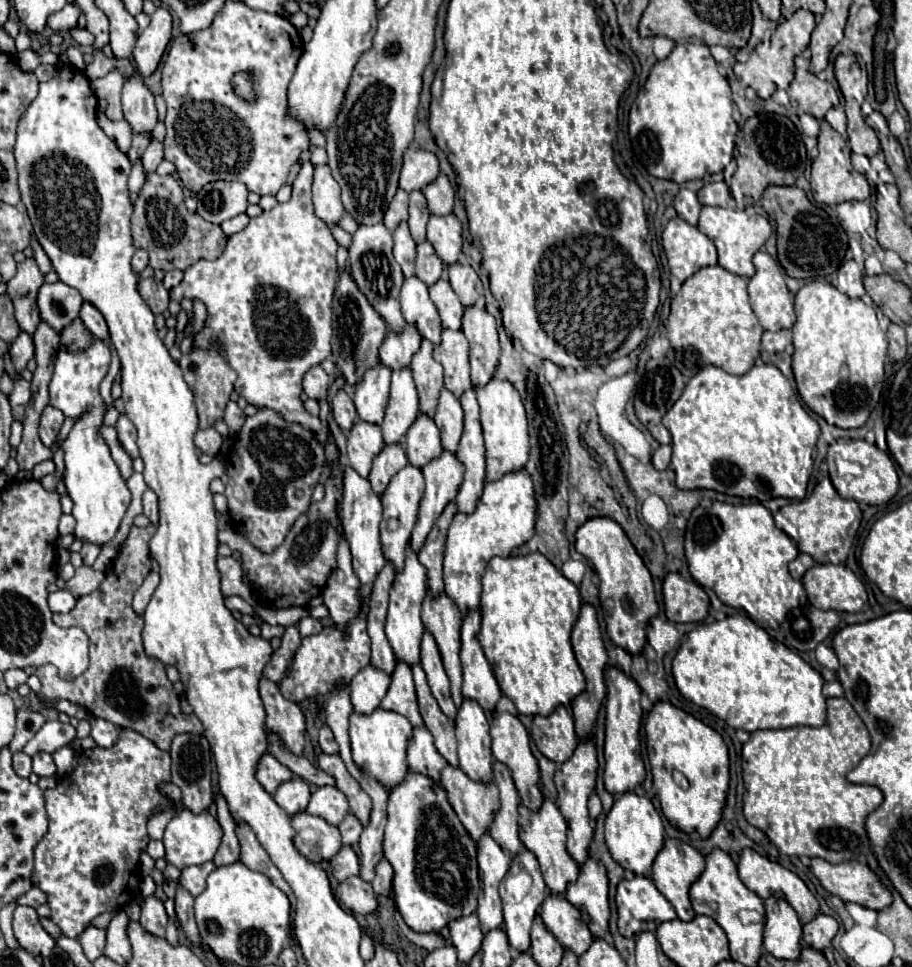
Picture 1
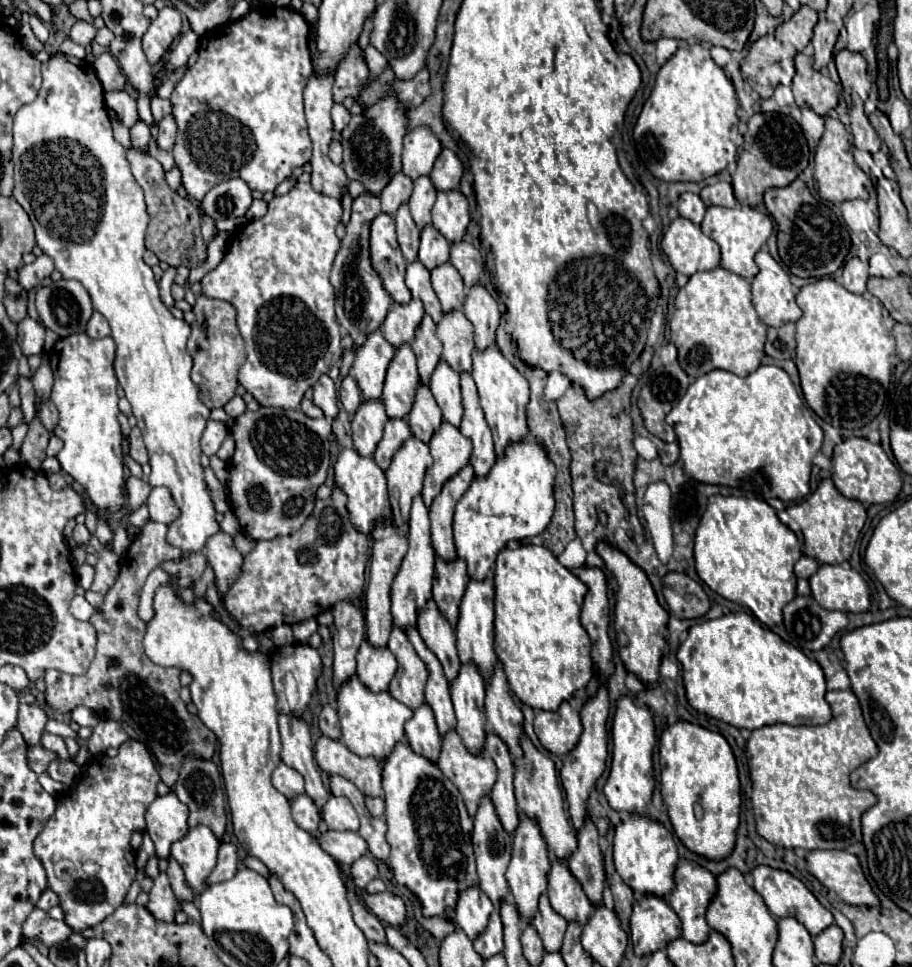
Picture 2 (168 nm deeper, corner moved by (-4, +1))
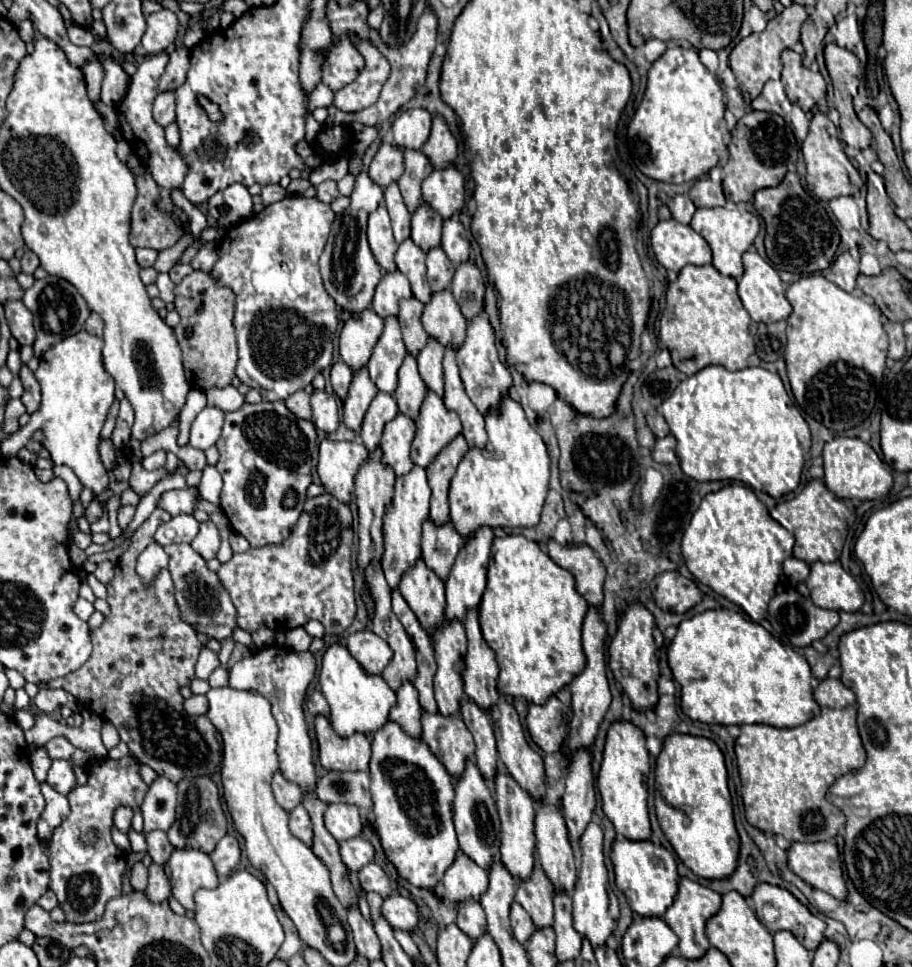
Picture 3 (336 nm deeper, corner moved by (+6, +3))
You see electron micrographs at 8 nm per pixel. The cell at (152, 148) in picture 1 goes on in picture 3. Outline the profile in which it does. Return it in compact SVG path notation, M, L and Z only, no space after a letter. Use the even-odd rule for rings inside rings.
M168 91L168 93L160 93L158 97L156 97L156 101L154 101L154 121L160 125L160 127L168 127L172 121L174 121L174 117L176 117L176 113L174 113L174 95L172 95L172 91Z

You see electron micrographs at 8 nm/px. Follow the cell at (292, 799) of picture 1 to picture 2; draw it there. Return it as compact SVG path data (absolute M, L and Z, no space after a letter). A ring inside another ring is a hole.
M300 795L298 799L292 801L292 817L298 823L298 827L302 827L304 831L316 835L318 833L318 809L314 805L314 801L308 795Z

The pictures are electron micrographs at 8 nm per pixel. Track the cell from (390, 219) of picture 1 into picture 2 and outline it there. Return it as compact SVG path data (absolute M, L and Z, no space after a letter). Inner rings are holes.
M402 171L392 175L392 179L388 181L388 187L384 187L384 191L380 193L382 199L382 213L394 215L400 207L400 203L408 201L412 195L412 179L408 179L408 175L404 175Z

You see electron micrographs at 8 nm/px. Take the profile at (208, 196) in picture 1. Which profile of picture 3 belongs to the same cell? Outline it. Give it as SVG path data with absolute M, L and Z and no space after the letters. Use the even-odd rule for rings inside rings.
M234 183L208 199L208 215L218 221L222 227L230 227L252 215L252 197L248 189L240 183Z

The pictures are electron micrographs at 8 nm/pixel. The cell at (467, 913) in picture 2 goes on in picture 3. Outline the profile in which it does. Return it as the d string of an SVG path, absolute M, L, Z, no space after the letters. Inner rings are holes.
M460 851L454 865L446 871L442 883L446 887L446 897L452 905L458 905L466 899L480 901L480 895L486 893L488 871L474 865L474 861L470 861L470 857Z

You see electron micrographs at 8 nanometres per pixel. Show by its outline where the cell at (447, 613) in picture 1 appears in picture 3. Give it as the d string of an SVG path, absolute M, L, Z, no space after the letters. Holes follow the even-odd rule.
M426 521L422 531L422 561L438 575L438 579L448 579L454 559L464 545L466 541L454 531L450 523L436 527Z

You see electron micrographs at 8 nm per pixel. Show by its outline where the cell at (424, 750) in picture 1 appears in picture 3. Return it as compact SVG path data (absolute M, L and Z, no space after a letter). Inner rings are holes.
M404 683L398 691L398 705L390 711L390 721L396 721L406 735L410 737L420 737L422 733L422 705L418 703L418 691L414 689L412 683Z

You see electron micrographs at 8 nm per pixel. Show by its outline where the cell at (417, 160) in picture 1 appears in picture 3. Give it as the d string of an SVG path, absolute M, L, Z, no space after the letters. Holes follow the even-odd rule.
M408 109L400 113L392 125L394 131L394 147L406 149L422 149L422 145L430 137L432 117L424 109Z

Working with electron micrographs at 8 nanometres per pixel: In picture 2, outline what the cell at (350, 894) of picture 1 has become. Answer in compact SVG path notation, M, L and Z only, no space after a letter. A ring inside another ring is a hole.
M384 891L384 893L362 893L362 901L366 903L366 907L382 921L388 923L392 927L400 927L406 921L406 905L404 901L394 895L392 891Z

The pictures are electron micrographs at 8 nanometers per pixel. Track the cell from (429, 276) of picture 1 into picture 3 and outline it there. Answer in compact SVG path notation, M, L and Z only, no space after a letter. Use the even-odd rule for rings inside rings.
M422 203L412 215L412 241L424 253L428 253L430 249L440 245L442 223L442 217L438 217L438 213L434 213L428 205Z

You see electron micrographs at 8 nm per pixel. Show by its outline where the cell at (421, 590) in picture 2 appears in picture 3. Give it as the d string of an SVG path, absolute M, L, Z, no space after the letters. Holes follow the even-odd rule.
M414 467L410 473L396 477L394 499L384 517L384 549L386 551L382 557L382 571L392 591L400 585L402 575L408 569L412 569L416 561L420 559L422 525L428 519L428 505L430 505L430 487L426 481L426 471L422 467Z

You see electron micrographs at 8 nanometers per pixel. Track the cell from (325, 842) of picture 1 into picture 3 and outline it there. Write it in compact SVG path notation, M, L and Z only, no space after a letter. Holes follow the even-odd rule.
M352 837L340 843L340 855L344 865L352 873L358 873L358 869L374 861L374 847L364 837Z

